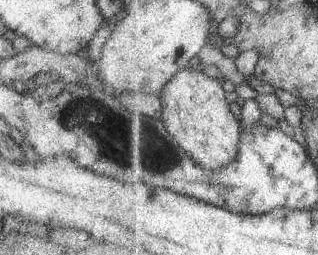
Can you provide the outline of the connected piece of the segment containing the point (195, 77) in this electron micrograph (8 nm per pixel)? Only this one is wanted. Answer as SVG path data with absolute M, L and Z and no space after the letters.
M187 66L175 74L159 93L164 106L162 121L169 134L174 136L183 150L195 160L195 164L201 164L209 170L219 170L239 156L242 121L231 112L219 79Z

